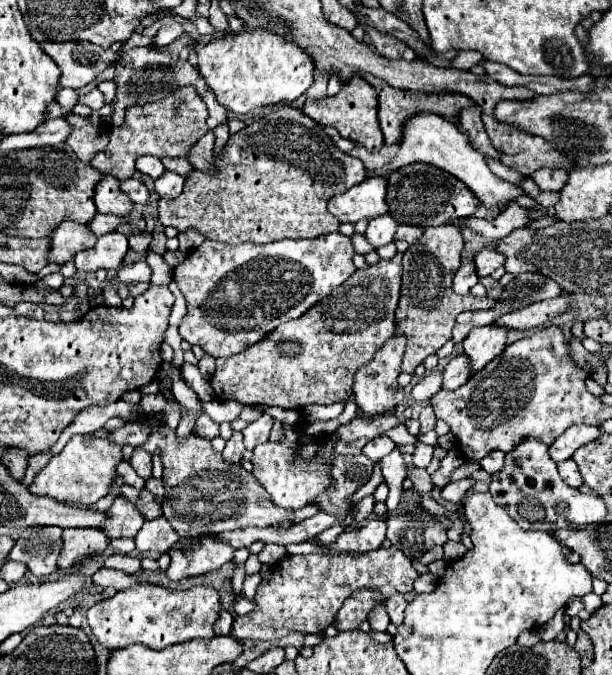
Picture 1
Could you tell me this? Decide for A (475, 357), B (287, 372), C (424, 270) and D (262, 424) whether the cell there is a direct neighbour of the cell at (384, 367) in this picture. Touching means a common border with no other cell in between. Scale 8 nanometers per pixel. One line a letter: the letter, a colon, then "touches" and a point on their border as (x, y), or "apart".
A: apart
B: touches (369, 361)
C: touches (404, 349)
D: apart

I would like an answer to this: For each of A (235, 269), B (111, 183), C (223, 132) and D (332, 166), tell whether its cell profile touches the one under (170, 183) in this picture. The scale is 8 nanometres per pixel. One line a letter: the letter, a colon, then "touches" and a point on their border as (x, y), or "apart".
A: apart
B: apart
C: apart
D: touches (178, 195)

